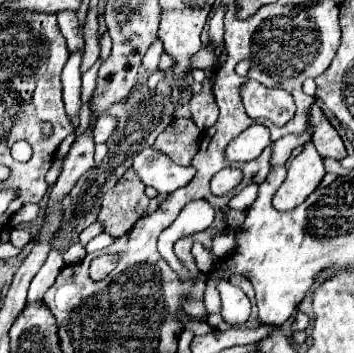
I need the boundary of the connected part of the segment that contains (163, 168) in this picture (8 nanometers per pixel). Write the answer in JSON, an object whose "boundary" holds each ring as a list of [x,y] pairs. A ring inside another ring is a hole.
{"boundary":[[[146,146],[132,162],[132,170],[146,186],[154,186],[162,194],[170,194],[176,188],[188,184],[196,170],[192,166],[178,166],[154,146]]]}

